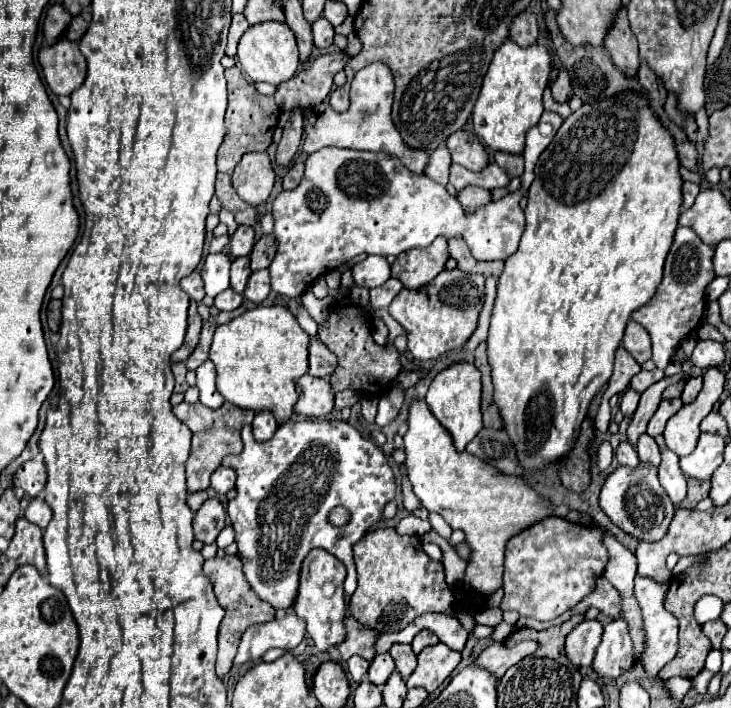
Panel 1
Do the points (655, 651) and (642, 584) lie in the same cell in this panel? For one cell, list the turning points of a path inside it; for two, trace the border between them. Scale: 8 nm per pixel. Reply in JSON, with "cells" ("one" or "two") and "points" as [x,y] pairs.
{"cells":"one","points":[[650,586]]}

